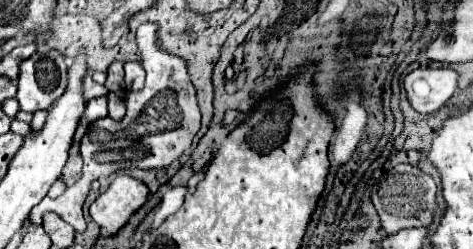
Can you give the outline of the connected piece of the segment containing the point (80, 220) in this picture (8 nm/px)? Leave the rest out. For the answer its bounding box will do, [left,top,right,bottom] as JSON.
[29,21,201,233]

